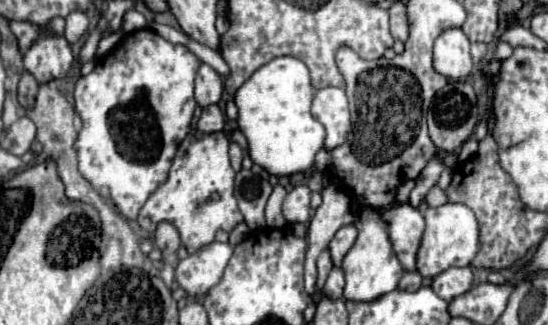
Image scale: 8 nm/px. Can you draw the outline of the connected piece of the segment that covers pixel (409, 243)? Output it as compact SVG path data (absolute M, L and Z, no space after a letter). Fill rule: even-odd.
M401 204L397 208L391 208L385 214L385 220L389 224L391 244L399 262L409 272L417 270L417 250L425 230L425 220L421 212L411 208L409 204Z

